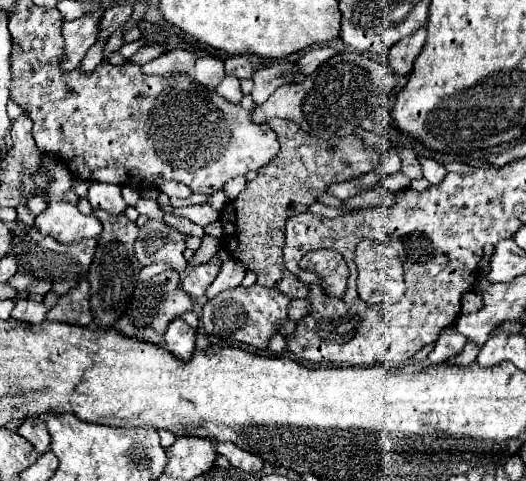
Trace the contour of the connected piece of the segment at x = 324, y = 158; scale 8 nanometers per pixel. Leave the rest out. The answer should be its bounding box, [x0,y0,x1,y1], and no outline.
[222,119,382,299]

